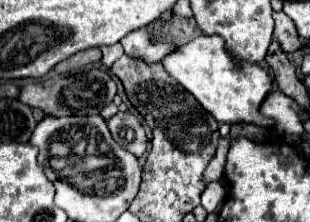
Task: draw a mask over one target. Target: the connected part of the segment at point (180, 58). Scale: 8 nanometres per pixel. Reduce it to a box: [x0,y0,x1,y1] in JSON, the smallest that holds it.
[162,35,276,127]

